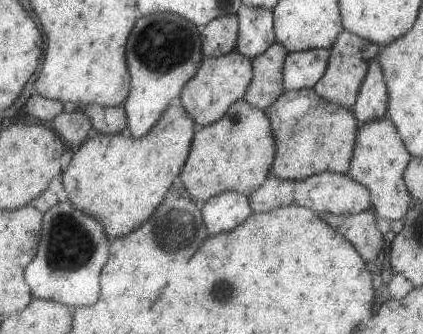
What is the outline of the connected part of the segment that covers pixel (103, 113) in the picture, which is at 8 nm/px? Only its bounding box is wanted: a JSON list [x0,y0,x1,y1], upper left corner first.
[84,104,128,135]

